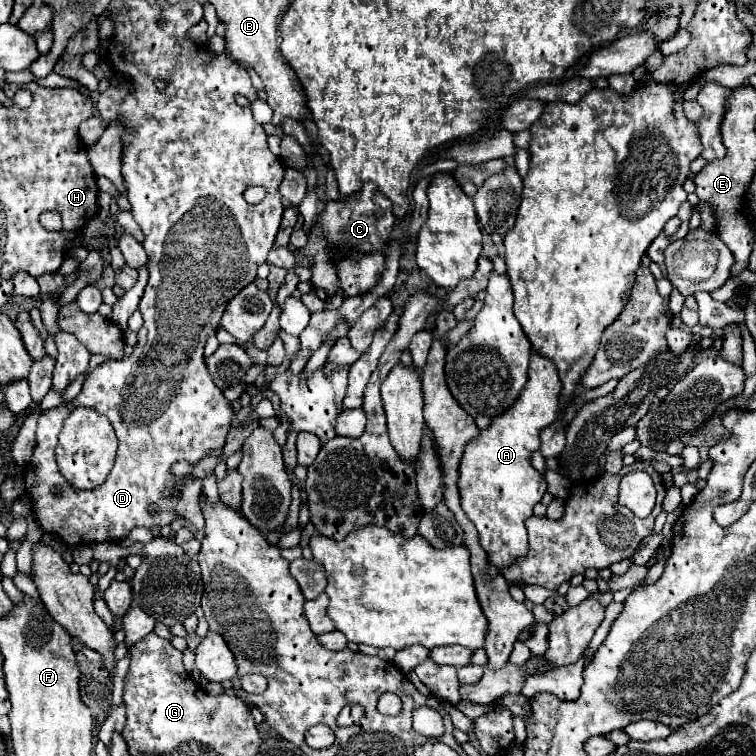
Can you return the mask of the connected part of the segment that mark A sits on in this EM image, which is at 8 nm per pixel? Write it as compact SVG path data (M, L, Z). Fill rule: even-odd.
M531 355L529 381L523 393L509 411L493 419L489 429L483 429L477 439L467 443L459 465L457 487L461 507L479 533L479 543L487 553L487 565L499 571L527 555L525 519L533 515L533 505L547 491L545 477L531 467L529 457L539 449L541 429L551 425L559 415L559 391L561 381L555 365L541 355Z

